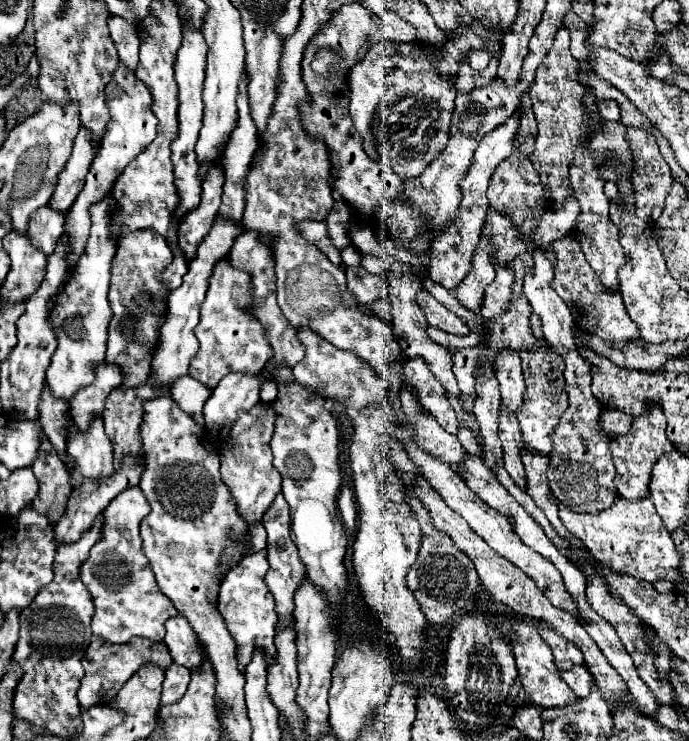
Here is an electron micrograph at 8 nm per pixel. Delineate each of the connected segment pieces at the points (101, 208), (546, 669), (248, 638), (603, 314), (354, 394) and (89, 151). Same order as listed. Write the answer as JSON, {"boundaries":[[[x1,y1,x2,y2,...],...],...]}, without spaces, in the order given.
{"boundaries":[[[105,196,105,200,93,204,91,212,91,234,85,246,85,252,81,254,81,260,77,262,77,268,73,270,69,284,61,290,55,310,49,318,53,332,57,336,57,350,53,354,53,360,47,368,47,386,55,398,65,400,67,404,75,396,77,390,89,386,95,380,95,364,105,360,107,350,107,326,113,318,113,310,109,306,109,284,111,284,111,260,115,256,117,244,109,234,107,226,107,214,113,210,115,202,111,196]],[[521,620,521,624,511,624,509,638,511,638,511,644,513,644,513,656,515,656,515,662,517,662,519,680,523,684,525,692,533,698,533,702,537,706,549,708,549,706,569,706,569,704,579,702,575,692,559,676,557,666,553,662,553,652,545,644,545,640,539,636,535,624,523,622,523,620]],[[265,548,261,552,253,552,253,554,243,556,241,562,225,574,221,588,219,588,217,608,219,608,221,616,225,618,225,624,227,624,229,632,235,638,235,644,239,648,237,660,241,664,241,672,245,672,245,664,249,664,255,648,265,648,269,664,273,662,273,656,275,656,273,636,275,636,277,612,275,612,275,600,265,584,267,570,269,570,269,562,267,562,267,548]],[[569,234,569,236,553,242,553,248,557,252,553,288,565,300,565,304,569,306,569,310,575,318,575,324,581,330,599,336,601,340,609,340,611,344,641,340,637,324,629,318,629,314,625,310,625,304,621,300,621,294,619,292,613,294,607,288,601,288,601,282,597,280,595,272,589,268,585,256,581,256,581,246,577,244,575,236]],[[307,328,299,330,299,340,305,344,307,352,305,352,305,358,293,366,293,374,303,384,309,384,309,388,321,392,325,398,337,398,341,402,345,402,343,398,349,396,349,402,345,404,355,410,365,408,365,404,369,402,375,404,377,400,381,400,381,396,385,396,385,388,389,388,387,382,357,354,339,350,337,346,333,346,331,342,323,340,319,334]],[[81,128,73,144,73,154,59,174,59,182,49,200,49,208,63,214,69,210,69,204,73,204,77,192,81,192,81,184,85,184,85,174,89,172,89,164,93,156,95,156,95,148,89,144,89,132]]]}

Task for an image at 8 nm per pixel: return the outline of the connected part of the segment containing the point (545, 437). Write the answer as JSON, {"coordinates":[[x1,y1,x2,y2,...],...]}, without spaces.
{"coordinates":[[539,350,539,352,521,352,521,366,523,366,523,378,527,384,525,404,517,412,517,420,519,420,521,432,523,432,523,442,529,452,547,456,553,450,551,432,555,430,561,414,567,408,567,396,563,390,565,364,555,352]]}

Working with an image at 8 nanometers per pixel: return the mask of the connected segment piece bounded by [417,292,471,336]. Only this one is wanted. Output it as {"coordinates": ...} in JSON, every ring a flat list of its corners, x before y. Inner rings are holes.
{"coordinates":[[421,292,421,296,417,296,417,302,421,304,429,326,445,330,449,334,457,334,457,336,469,334,471,328,457,314,453,314,441,302,437,302,429,292]]}

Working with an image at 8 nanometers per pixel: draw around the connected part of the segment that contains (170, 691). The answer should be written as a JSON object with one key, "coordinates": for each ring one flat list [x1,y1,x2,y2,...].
{"coordinates":[[171,662,171,666,165,670,165,680,163,680,163,692,161,692,161,706,173,704,183,698,187,692,187,686,191,682,191,672,183,668,177,662]]}

